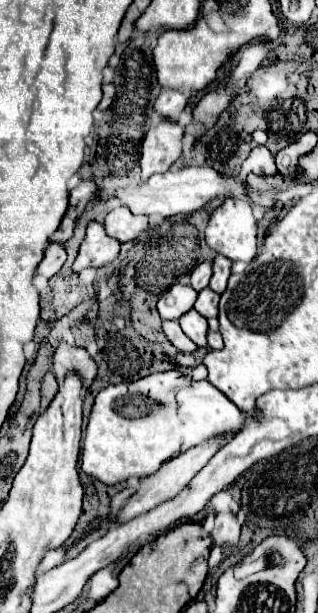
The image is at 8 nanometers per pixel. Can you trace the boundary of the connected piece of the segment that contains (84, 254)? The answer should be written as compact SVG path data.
M90 222L86 228L86 236L80 244L78 256L72 264L74 272L80 272L88 266L106 266L120 254L120 242L110 238L104 232L104 226L98 222Z

